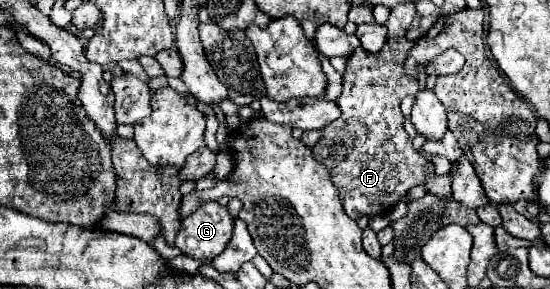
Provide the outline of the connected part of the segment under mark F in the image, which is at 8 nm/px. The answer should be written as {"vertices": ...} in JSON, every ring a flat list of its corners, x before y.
{"vertices":[[395,39,395,43,387,41,375,55,363,51,361,47,349,55,343,75,343,93,337,99,341,117,323,129,323,137,313,147,313,157,329,169,331,179,339,189,345,213,355,221,363,215,385,215,399,201,409,203,407,193,411,187,425,185,429,193,439,195,445,201,441,227,451,223,463,227,477,225,479,217,475,209,455,203,451,195,451,177,433,173,433,165,419,151,415,151,403,127,399,103,403,97,419,91,417,79,411,79,411,75,403,71,405,55,411,51,411,45,413,43,407,39]]}

